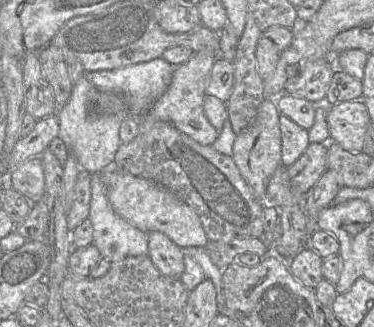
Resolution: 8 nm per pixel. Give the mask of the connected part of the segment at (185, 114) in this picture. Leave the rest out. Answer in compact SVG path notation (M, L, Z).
M200 51L195 52L185 63L175 66L168 89L147 110L158 120L172 124L201 145L212 145L219 134L206 118L203 109L205 90L216 59L212 51Z

